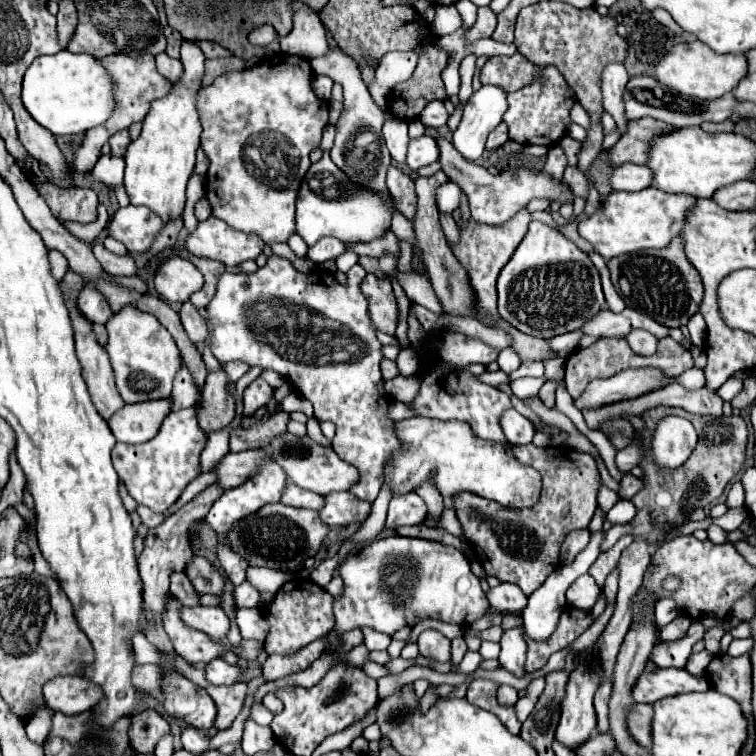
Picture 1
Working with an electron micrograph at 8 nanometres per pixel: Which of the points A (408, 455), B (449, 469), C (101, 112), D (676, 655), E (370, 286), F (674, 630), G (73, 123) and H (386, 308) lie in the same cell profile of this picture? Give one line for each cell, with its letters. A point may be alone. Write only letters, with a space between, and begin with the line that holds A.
A B
C G
D
E H
F

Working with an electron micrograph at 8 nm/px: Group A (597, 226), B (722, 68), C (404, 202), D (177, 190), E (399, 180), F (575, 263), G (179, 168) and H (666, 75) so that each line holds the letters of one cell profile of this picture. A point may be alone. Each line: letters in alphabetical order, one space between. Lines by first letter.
A
B H
C E
D G
F

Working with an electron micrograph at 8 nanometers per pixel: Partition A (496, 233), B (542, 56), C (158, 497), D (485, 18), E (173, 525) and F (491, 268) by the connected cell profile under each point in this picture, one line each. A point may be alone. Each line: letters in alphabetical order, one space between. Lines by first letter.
A F
B
C
D
E

